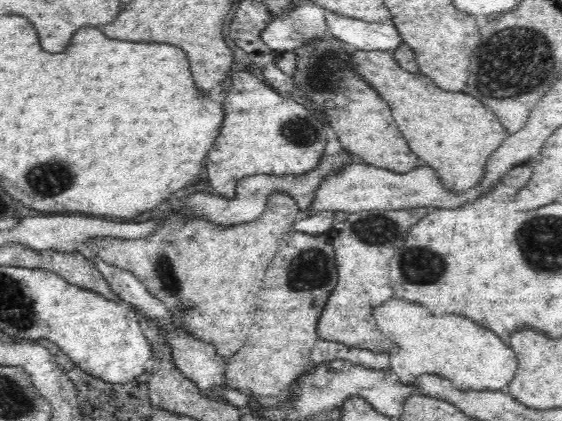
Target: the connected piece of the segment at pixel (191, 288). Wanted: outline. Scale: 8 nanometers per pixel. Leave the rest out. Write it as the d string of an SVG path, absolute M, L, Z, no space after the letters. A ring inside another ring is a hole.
M274 192L269 195L266 208L263 214L243 224L219 225L209 219L183 219L181 213L171 212L165 214L166 219L160 227L149 236L138 239L123 239L119 237L99 237L89 239L84 245L87 253L92 253L104 260L107 264L112 264L117 268L122 268L134 274L155 298L166 304L187 332L191 336L198 338L207 344L212 344L217 348L217 355L233 356L239 352L239 348L247 340L249 326L239 326L239 324L251 324L251 306L255 298L249 298L251 292L257 292L263 278L265 270L269 268L272 258L275 256L279 243L283 235L292 229L294 223L299 219L299 205L291 195L283 192ZM185 300L195 302L197 306L193 308L181 308Z

